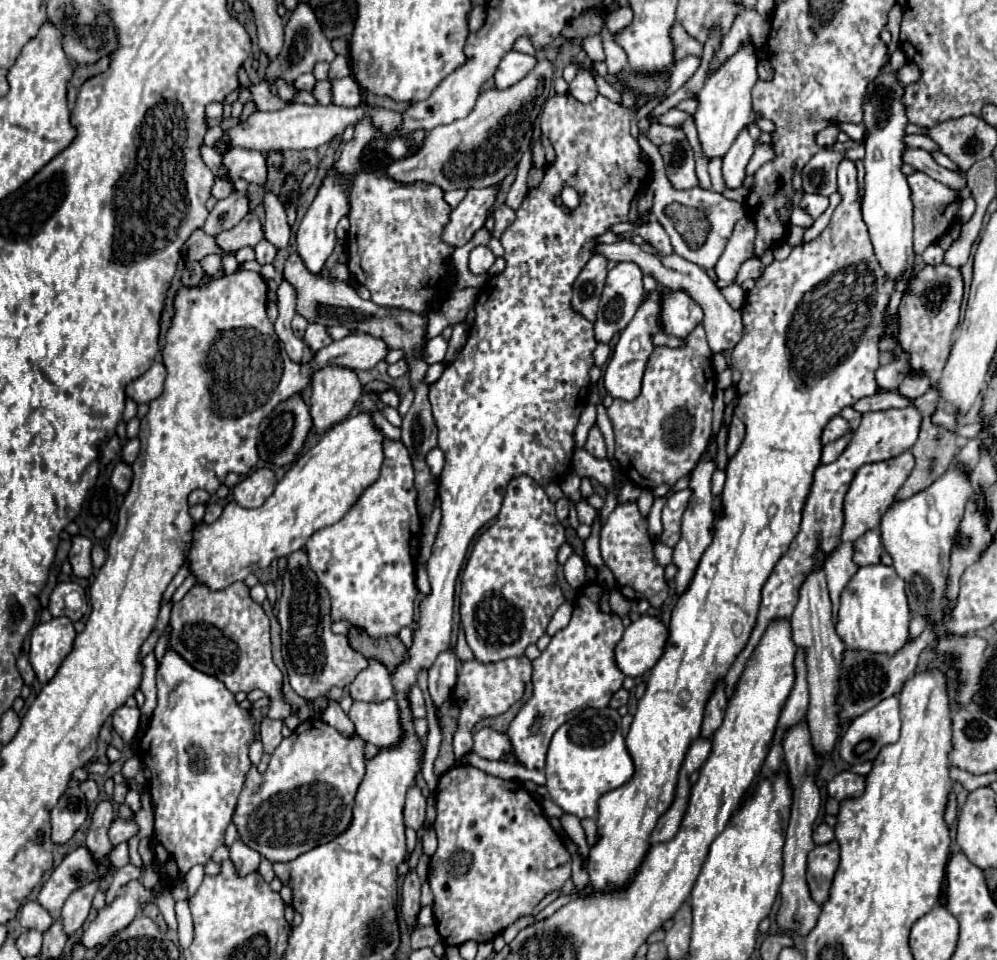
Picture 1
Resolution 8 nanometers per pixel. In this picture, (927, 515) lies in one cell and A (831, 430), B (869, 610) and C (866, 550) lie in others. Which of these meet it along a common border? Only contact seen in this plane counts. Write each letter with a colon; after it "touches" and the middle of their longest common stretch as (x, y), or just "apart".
A: apart
B: touches (904, 588)
C: touches (880, 539)

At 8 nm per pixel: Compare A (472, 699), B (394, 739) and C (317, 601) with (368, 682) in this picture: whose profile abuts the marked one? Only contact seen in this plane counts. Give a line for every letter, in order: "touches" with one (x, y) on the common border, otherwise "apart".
A: apart
B: touches (374, 702)
C: touches (357, 674)

